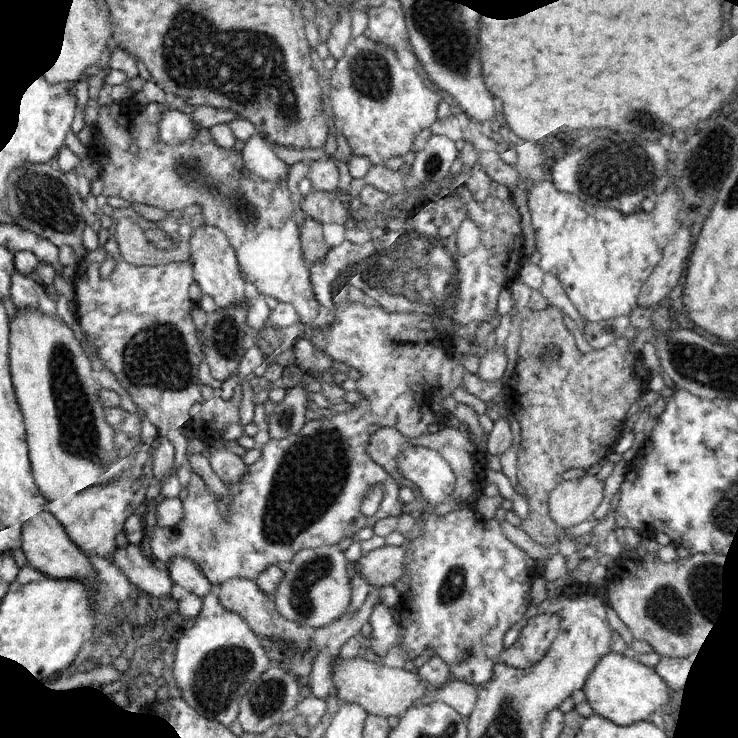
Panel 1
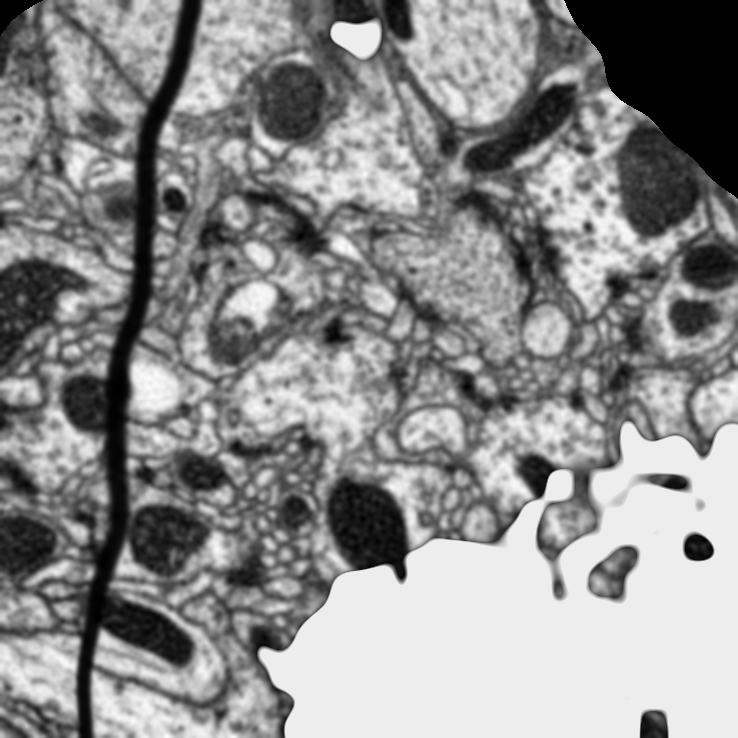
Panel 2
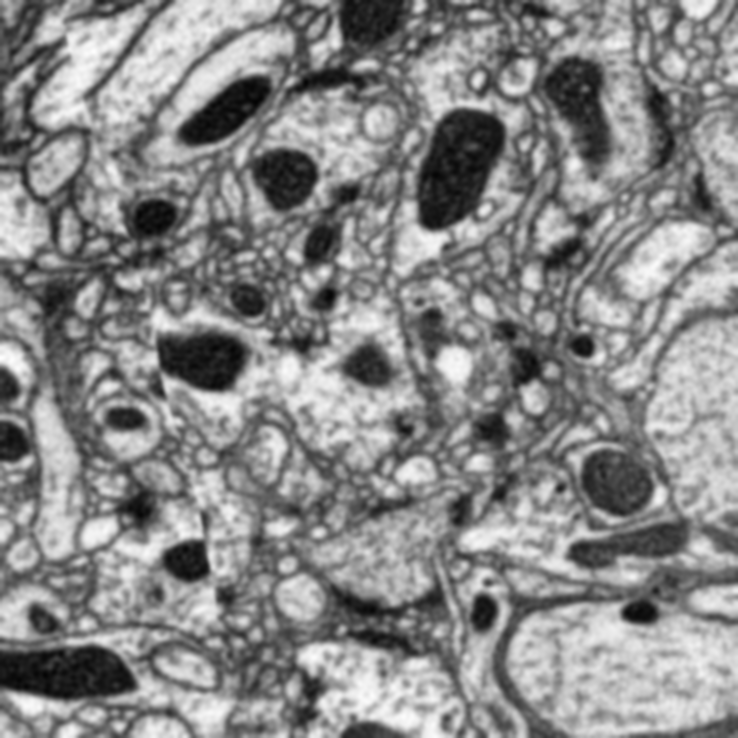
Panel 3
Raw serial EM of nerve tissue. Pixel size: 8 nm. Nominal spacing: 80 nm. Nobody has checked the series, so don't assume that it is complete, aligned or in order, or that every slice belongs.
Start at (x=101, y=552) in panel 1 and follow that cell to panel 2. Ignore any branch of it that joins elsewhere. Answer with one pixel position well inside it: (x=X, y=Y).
(x=71, y=682)

